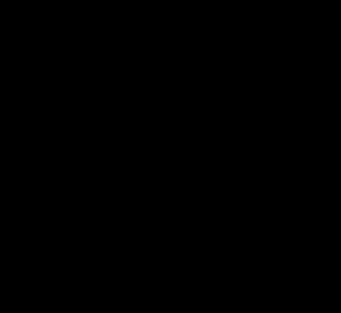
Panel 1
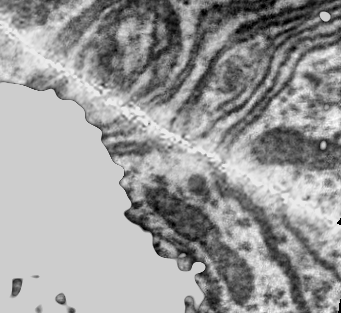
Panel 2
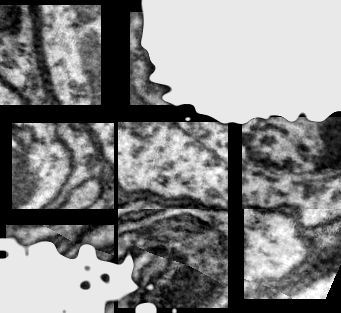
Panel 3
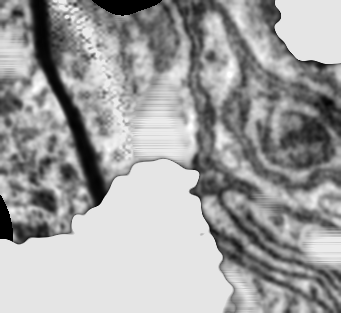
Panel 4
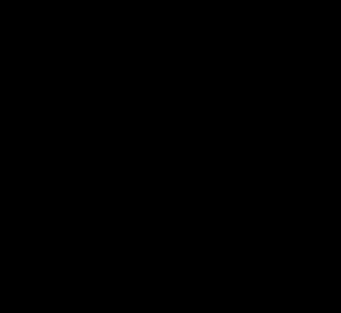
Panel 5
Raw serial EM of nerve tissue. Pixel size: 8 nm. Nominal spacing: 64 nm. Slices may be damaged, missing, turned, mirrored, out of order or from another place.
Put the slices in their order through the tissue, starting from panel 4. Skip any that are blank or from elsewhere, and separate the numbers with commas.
4, 2, 3

